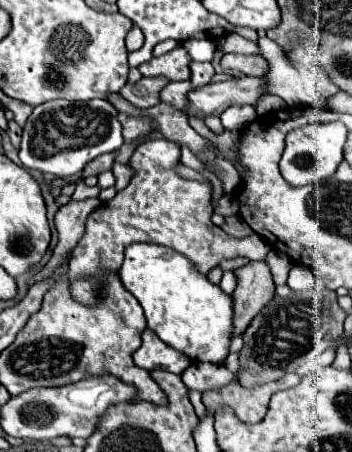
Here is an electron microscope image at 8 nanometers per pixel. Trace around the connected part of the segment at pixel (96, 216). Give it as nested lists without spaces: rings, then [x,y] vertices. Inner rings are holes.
[[[145,140],[137,146],[129,160],[129,168],[133,170],[133,178],[129,186],[109,202],[103,202],[101,208],[91,212],[85,224],[85,234],[79,240],[79,246],[71,252],[69,260],[69,292],[75,302],[95,306],[101,300],[101,288],[103,288],[103,276],[107,272],[119,272],[123,264],[123,252],[129,244],[135,242],[153,242],[161,246],[169,246],[181,254],[185,254],[203,274],[207,274],[213,266],[217,266],[223,258],[235,258],[235,256],[245,256],[249,260],[265,260],[269,254],[269,244],[259,236],[251,234],[249,238],[229,238],[219,226],[211,222],[213,214],[213,186],[211,182],[199,182],[199,180],[187,180],[177,174],[177,166],[181,164],[181,146],[169,140]]]

